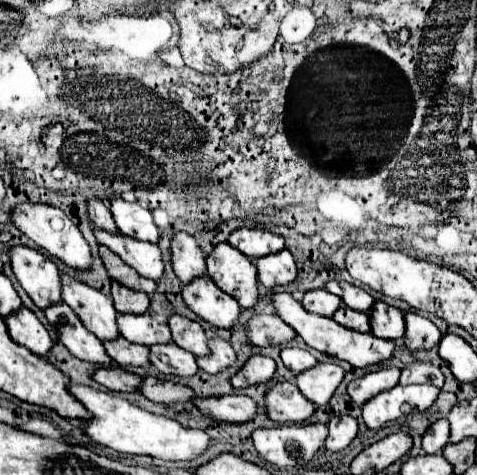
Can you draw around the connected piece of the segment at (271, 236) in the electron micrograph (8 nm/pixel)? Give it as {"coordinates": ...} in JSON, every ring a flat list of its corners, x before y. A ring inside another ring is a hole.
{"coordinates":[[240,227,240,229,232,231,228,237,228,243,250,259,258,259,258,257,284,249,282,235,264,231,264,229,250,229,250,227]]}

